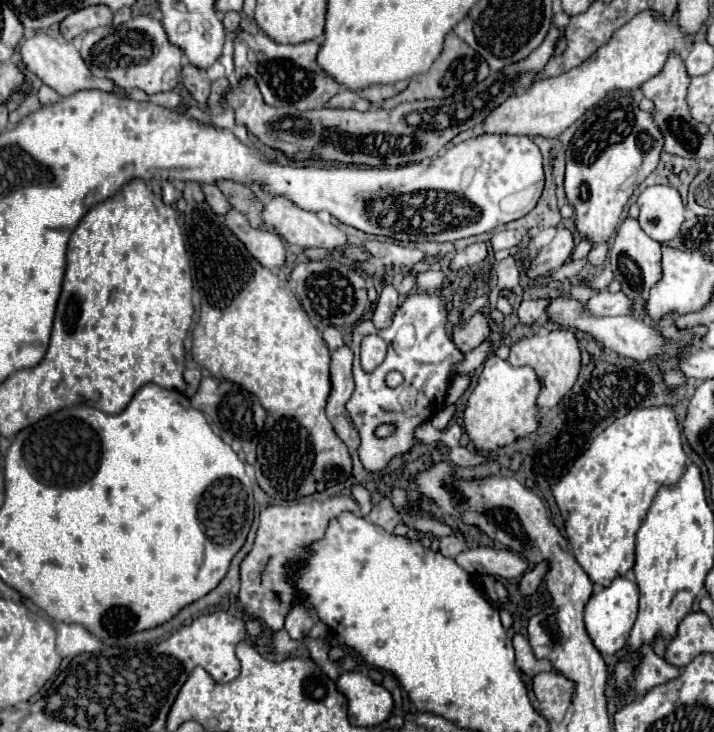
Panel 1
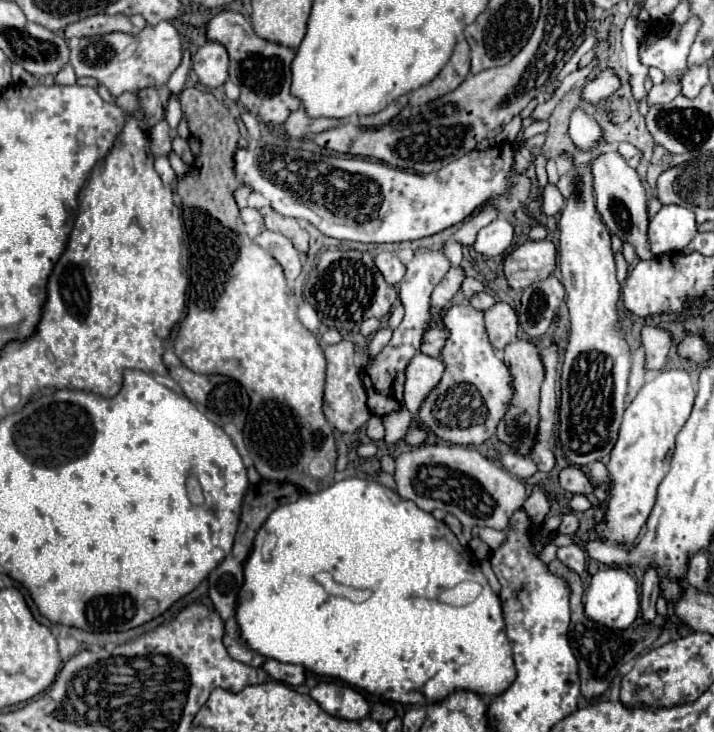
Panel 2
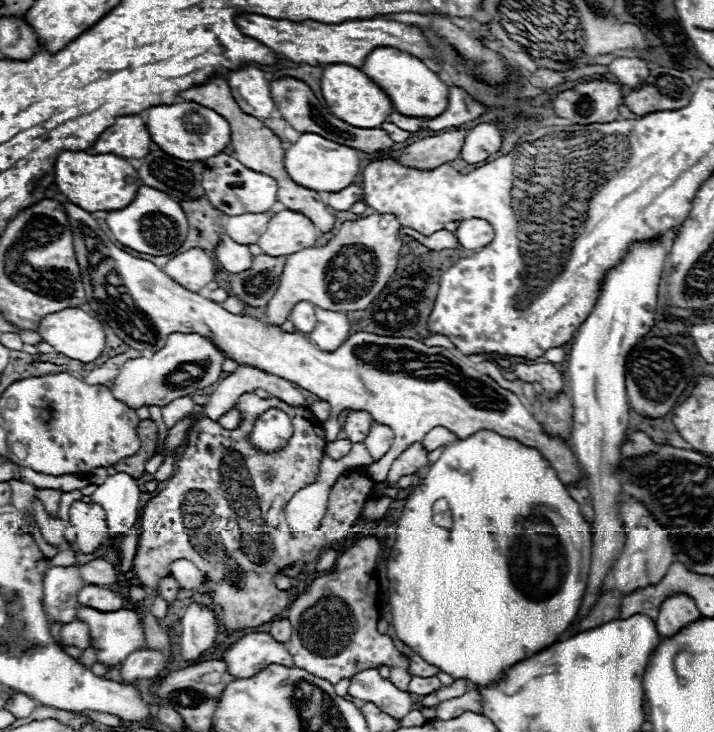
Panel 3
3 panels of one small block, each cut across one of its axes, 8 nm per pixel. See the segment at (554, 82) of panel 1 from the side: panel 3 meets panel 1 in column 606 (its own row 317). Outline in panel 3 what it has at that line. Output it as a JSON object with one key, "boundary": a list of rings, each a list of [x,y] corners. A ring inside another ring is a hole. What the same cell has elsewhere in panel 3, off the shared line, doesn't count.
{"boundary":[[[64,308],[60,312],[44,316],[40,320],[36,332],[58,354],[64,354],[64,356],[80,360],[80,362],[92,362],[92,360],[96,360],[102,354],[104,346],[106,346],[106,334],[104,334],[102,322],[96,320],[92,314],[80,310],[80,308]]]}

